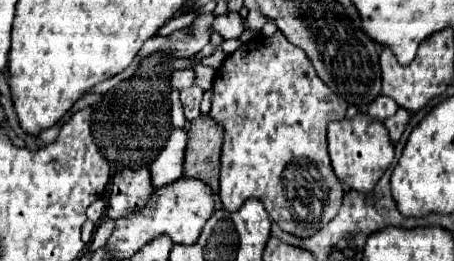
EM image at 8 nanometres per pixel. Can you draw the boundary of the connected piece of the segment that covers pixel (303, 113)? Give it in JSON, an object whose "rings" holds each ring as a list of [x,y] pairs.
{"rings":[[[283,33],[271,37],[255,37],[243,43],[235,53],[227,55],[217,69],[213,83],[213,99],[209,117],[223,127],[221,153],[221,187],[219,197],[223,209],[237,211],[245,199],[259,199],[271,221],[295,237],[311,237],[321,231],[339,211],[343,187],[335,177],[327,153],[329,121],[345,119],[347,101],[335,95],[315,73],[307,55],[289,43]]]}

